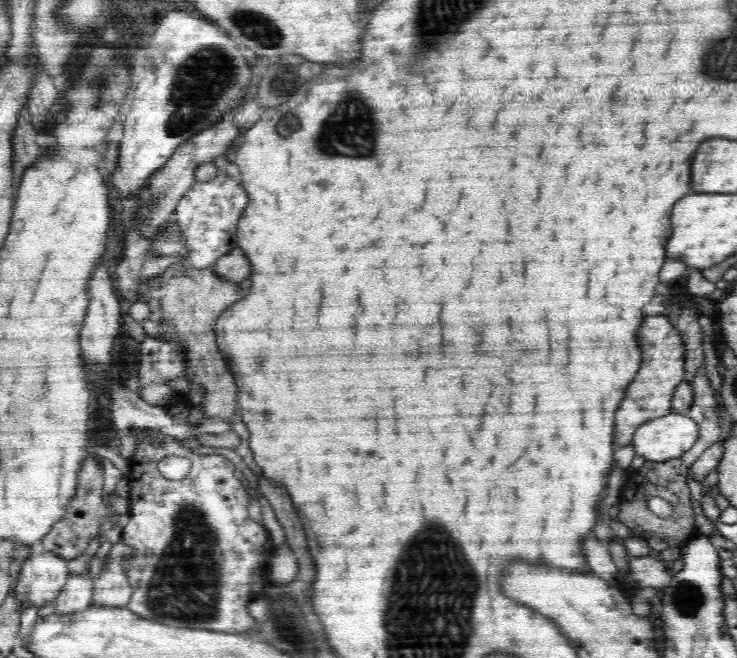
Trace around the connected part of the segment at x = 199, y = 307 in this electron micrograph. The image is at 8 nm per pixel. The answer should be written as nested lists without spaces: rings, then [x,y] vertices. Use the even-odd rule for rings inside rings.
[[[176,261],[161,274],[150,278],[144,292],[144,300],[150,307],[148,317],[141,321],[144,332],[184,343],[190,361],[194,362],[188,372],[191,375],[189,382],[204,388],[204,400],[199,404],[204,418],[219,416],[232,423],[238,414],[237,386],[226,358],[219,350],[215,326],[224,310],[242,299],[243,293],[238,281],[220,277],[214,265],[198,269],[184,261]]]

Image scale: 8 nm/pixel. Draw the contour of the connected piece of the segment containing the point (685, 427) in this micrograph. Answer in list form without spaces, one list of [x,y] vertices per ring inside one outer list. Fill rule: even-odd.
[[[674,412],[640,424],[633,433],[629,443],[633,445],[636,456],[643,456],[654,462],[664,462],[682,456],[699,438],[698,424],[686,414]]]

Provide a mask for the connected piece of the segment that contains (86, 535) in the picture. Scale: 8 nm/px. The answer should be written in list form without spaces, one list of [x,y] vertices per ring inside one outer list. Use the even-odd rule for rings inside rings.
[[[95,456],[84,460],[78,474],[78,490],[75,492],[74,500],[66,508],[64,518],[52,525],[50,532],[33,547],[33,552],[50,551],[67,560],[80,556],[88,548],[90,538],[100,536],[104,526],[102,522],[106,520],[109,514],[106,511],[108,510],[107,494],[103,484],[104,475],[100,460]]]

